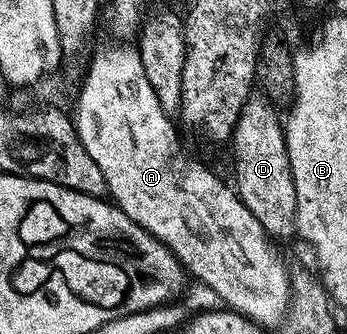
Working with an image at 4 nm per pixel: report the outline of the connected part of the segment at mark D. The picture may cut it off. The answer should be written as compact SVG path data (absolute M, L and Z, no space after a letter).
M261 96L246 101L234 126L234 179L238 199L252 212L260 228L271 239L294 238L296 224L296 184L288 160L286 131L279 111Z

